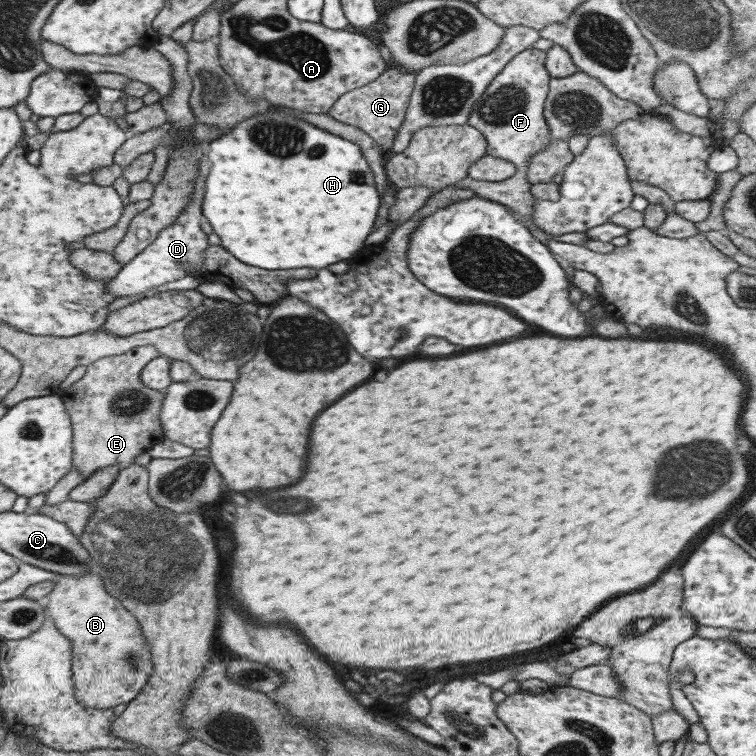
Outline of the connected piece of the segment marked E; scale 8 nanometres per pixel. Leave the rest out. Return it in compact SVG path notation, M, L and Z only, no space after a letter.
M147 344L131 348L117 356L97 359L85 368L85 373L79 380L65 390L58 391L71 423L72 468L81 477L81 481L101 468L109 467L114 472L128 468L134 463L136 455L145 453L164 438L161 421L157 415L163 404L163 391L153 390L143 385L139 379L140 370L155 356L158 356L157 350L151 344Z

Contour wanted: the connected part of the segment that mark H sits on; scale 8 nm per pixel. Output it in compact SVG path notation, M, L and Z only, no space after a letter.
M267 106L265 112L261 114L253 114L250 118L245 118L241 122L233 124L223 134L209 143L209 149L205 154L205 160L209 161L209 172L205 174L205 192L203 192L203 202L201 204L202 215L207 218L212 232L215 232L221 240L221 246L235 256L239 262L247 264L247 266L257 266L263 270L291 270L291 268L325 268L329 264L341 262L351 258L353 252L357 252L359 248L363 248L363 240L369 236L369 232L373 230L375 218L377 218L377 210L379 210L379 196L373 184L373 176L371 169L367 166L361 150L357 148L357 144L349 142L335 134L329 134L321 128L315 126L307 126L309 122L289 116L289 110L279 107Z

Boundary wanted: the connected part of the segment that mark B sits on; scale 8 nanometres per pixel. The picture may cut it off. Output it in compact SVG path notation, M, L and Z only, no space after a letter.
M87 572L81 577L57 576L53 590L45 596L44 605L47 616L52 619L57 631L71 643L71 681L75 699L86 708L105 710L118 704L127 704L135 697L153 668L149 659L149 645L145 643L135 617L113 595L105 591L104 581L98 572Z

